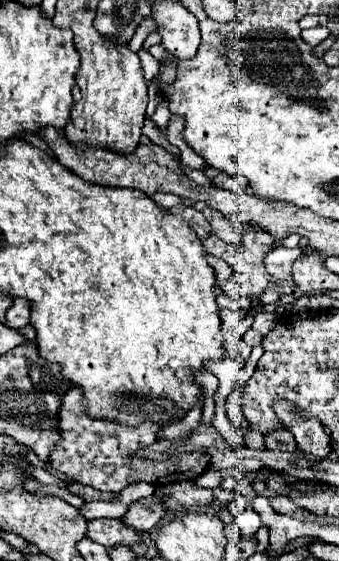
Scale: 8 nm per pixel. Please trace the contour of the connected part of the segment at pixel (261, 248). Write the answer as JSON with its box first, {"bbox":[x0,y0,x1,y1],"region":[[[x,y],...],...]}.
{"bbox":[199,226,275,296],"region":[[[245,226],[245,228],[243,228],[243,242],[241,242],[241,246],[237,246],[237,248],[231,246],[231,244],[225,244],[225,242],[223,242],[221,238],[217,238],[215,234],[209,234],[209,236],[199,238],[199,240],[201,240],[201,244],[203,244],[203,248],[205,248],[207,254],[217,256],[217,258],[223,258],[223,260],[231,266],[231,270],[233,270],[231,282],[237,284],[237,288],[241,288],[241,290],[239,290],[241,294],[245,294],[245,296],[257,296],[257,294],[261,294],[261,292],[269,286],[271,276],[267,274],[267,268],[263,266],[263,258],[265,258],[265,254],[273,248],[275,238],[273,238],[273,234],[269,234],[267,230],[263,230],[263,228],[259,228],[259,226]]]}

